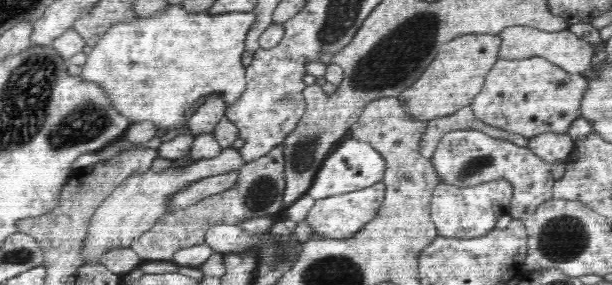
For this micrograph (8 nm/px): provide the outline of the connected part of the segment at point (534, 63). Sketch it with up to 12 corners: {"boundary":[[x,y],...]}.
{"boundary":[[498,58],[470,107],[522,137],[567,133],[588,85]]}

